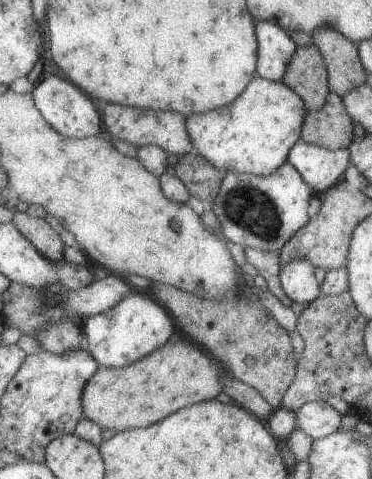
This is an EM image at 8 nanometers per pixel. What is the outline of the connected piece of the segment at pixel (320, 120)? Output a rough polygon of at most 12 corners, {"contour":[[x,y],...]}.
{"contour":[[330,91],[307,111],[301,140],[347,150],[353,124],[342,97]]}

